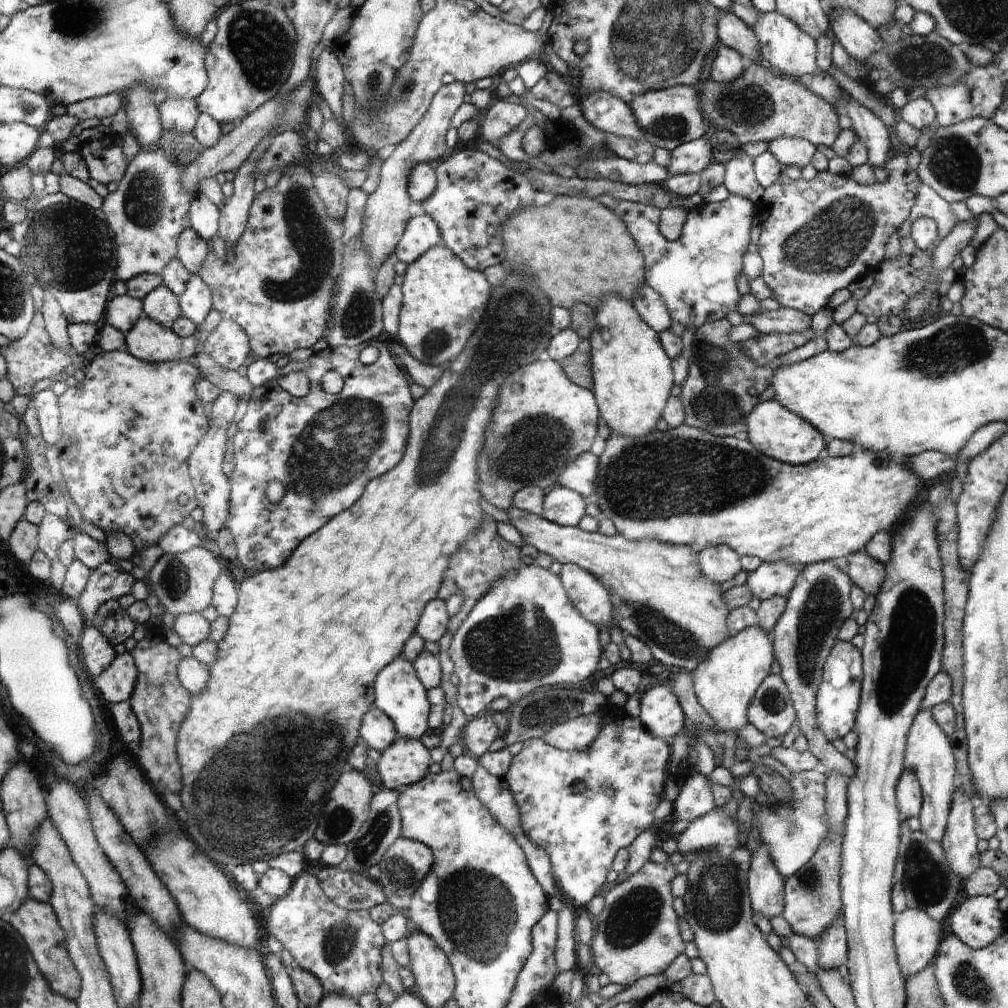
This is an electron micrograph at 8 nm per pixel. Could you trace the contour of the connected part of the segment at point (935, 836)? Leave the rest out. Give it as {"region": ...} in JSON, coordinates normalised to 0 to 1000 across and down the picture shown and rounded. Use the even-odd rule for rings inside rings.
{"region":[[[914,703],[906,716],[900,736],[898,764],[902,769],[909,770],[916,784],[917,798],[911,807],[914,823],[923,833],[933,836],[940,815],[945,786],[948,784],[949,764],[943,736],[927,714],[924,703]]]}

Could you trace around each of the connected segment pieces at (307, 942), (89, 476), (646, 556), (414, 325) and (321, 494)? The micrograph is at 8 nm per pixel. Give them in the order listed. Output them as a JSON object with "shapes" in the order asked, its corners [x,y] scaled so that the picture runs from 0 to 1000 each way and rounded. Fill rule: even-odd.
{"shapes":[[[[300,865],[291,872],[290,879],[284,889],[275,892],[267,901],[266,923],[268,929],[280,935],[291,948],[292,956],[301,959],[309,964],[320,978],[323,986],[347,987],[352,991],[360,986],[372,986],[377,976],[379,976],[379,941],[384,937],[378,916],[368,910],[366,904],[350,903],[346,904],[336,900],[320,883],[314,869]]],[[[103,348],[95,353],[92,358],[85,360],[83,366],[85,368],[85,375],[81,385],[69,384],[59,394],[62,408],[62,429],[63,431],[62,431],[62,437],[58,438],[57,444],[62,448],[59,454],[63,475],[69,486],[74,500],[79,504],[83,515],[95,520],[105,530],[111,530],[111,528],[127,530],[139,546],[160,542],[161,534],[171,524],[179,522],[198,502],[191,471],[188,468],[188,454],[191,454],[192,447],[199,441],[200,437],[208,429],[209,424],[209,417],[206,417],[206,413],[204,413],[203,401],[195,388],[195,381],[201,374],[200,367],[196,365],[196,361],[192,357],[152,360],[135,355],[129,348]],[[183,491],[187,493],[186,500],[181,500],[181,492]]],[[[510,502],[502,506],[506,519],[517,529],[520,540],[531,542],[534,548],[546,550],[557,561],[568,559],[596,575],[604,585],[609,602],[609,615],[622,630],[628,630],[645,643],[648,654],[663,663],[677,663],[687,667],[703,652],[709,643],[724,633],[724,603],[717,594],[714,580],[700,573],[693,560],[693,550],[683,542],[655,540],[651,536],[626,537],[612,529],[602,532],[597,529],[578,527],[575,523],[559,523],[530,509],[523,509]]],[[[442,243],[430,244],[415,259],[405,264],[398,289],[401,303],[397,326],[393,331],[395,339],[415,359],[431,363],[441,363],[461,346],[479,316],[487,296],[486,282],[480,271],[463,265]]],[[[371,336],[361,341],[356,341],[352,344],[336,343],[335,345],[329,345],[325,343],[324,345],[313,349],[302,359],[289,357],[283,364],[277,365],[277,373],[282,373],[287,369],[300,368],[306,374],[307,377],[307,389],[302,394],[292,394],[286,388],[280,386],[276,380],[275,376],[270,376],[268,379],[264,379],[256,385],[250,386],[250,393],[246,396],[246,404],[244,410],[240,414],[238,421],[236,421],[236,431],[231,438],[231,445],[233,447],[233,467],[231,471],[228,472],[228,476],[231,480],[231,486],[229,490],[229,511],[224,520],[231,530],[231,534],[235,539],[236,554],[238,554],[239,561],[242,563],[253,563],[256,567],[263,566],[266,564],[275,564],[283,560],[284,557],[294,548],[294,544],[307,533],[308,530],[313,528],[316,524],[319,524],[327,514],[331,514],[335,509],[339,509],[343,505],[347,505],[347,502],[353,500],[357,490],[361,486],[361,482],[365,480],[366,476],[379,472],[383,470],[386,466],[391,465],[391,462],[398,458],[399,453],[402,450],[402,443],[405,441],[405,409],[411,401],[411,395],[407,393],[407,381],[401,373],[401,369],[395,365],[395,361],[391,359],[389,351],[385,349],[383,341],[379,341],[379,338]],[[363,343],[371,343],[376,348],[376,353],[373,359],[369,361],[360,361],[357,358],[356,351],[359,349],[360,345]],[[325,367],[333,367],[337,373],[341,376],[341,383],[337,390],[333,392],[328,392],[323,390],[317,381],[317,375],[325,369]],[[270,476],[276,476],[282,480],[282,494],[274,500],[270,500],[266,494],[264,494],[264,482],[266,478]]]]}

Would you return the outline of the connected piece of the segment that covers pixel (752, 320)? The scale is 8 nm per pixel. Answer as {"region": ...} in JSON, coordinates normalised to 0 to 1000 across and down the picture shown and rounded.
{"region":[[[773,305],[769,309],[756,306],[754,310],[737,313],[738,319],[747,323],[752,331],[786,331],[805,323],[805,314],[793,313],[790,307]]]}

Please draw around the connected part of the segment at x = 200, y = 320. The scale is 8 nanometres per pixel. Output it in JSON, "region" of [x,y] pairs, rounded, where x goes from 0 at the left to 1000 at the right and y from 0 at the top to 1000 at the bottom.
{"region":[[[191,272],[187,280],[187,288],[179,294],[182,313],[188,315],[194,322],[200,323],[205,319],[211,304],[212,289],[198,272]]]}

